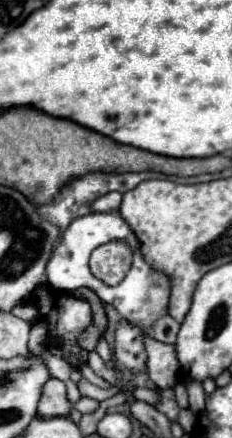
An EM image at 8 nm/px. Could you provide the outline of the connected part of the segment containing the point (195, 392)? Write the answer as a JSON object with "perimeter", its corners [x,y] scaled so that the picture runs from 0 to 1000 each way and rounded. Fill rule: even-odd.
{"perimeter":[[[862,870],[810,874],[810,902],[819,902],[819,934],[836,943],[862,943],[879,934],[879,888]]]}

